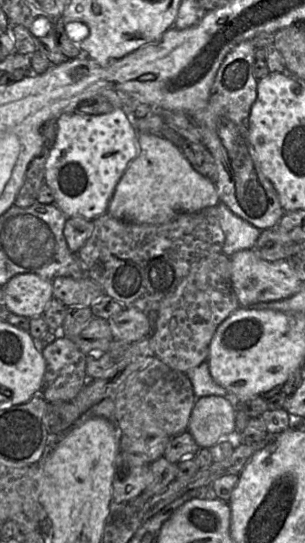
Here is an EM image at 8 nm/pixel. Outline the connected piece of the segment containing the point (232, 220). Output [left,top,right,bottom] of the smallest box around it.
[217,203,262,257]

